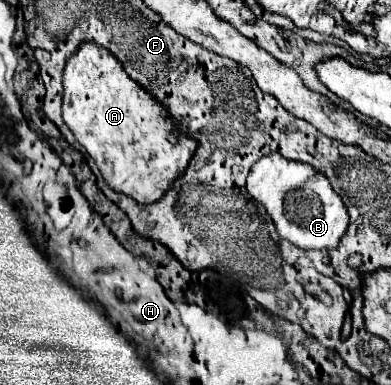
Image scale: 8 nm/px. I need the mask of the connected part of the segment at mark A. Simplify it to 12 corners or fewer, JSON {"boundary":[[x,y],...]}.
{"boundary":[[95,42],[63,70],[63,120],[147,206],[197,142]]}

